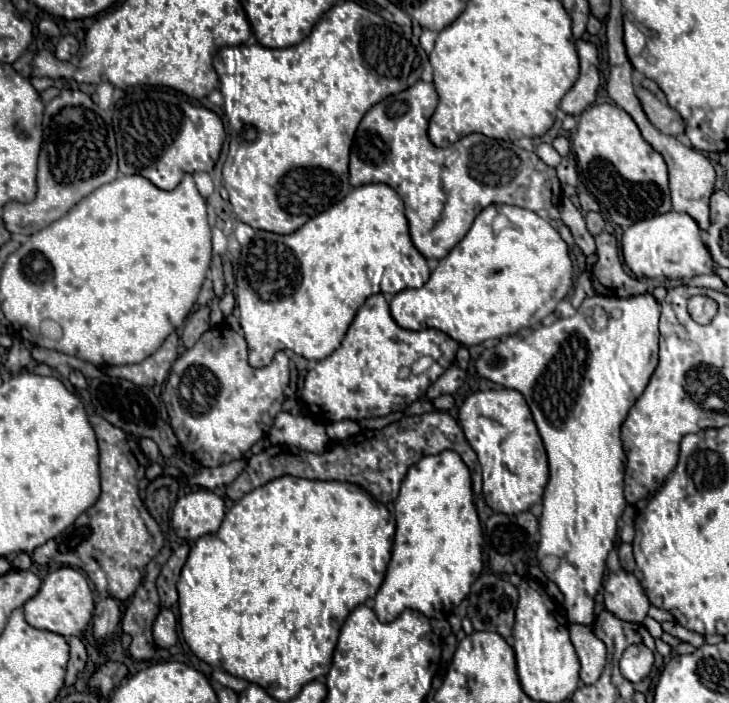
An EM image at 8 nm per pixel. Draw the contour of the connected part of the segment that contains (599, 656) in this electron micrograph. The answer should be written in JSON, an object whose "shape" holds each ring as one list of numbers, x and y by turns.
{"shape":[[570,624,570,640,578,652,580,658,580,680,582,684,594,684,602,668,606,664,606,646,596,634,592,632,590,626,584,624]]}

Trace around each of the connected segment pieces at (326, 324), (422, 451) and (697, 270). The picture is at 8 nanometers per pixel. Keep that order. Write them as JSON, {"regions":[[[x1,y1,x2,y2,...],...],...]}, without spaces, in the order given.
{"regions":[[[364,184,354,188,346,198,342,198,342,202,318,214,294,234,280,236,258,230,252,242,244,248,236,270,236,302,240,308,240,326,248,342,250,366,268,366,274,354,285,348,304,356,306,360,328,358,340,346,354,314,368,296,377,293,398,294,406,288,422,288,428,276,428,264,408,234,404,202,386,184]],[[428,412,420,416,406,416,400,422,394,422,386,426,384,430,362,430,356,436,340,442,332,442,322,454,312,454,306,450,298,450,292,446,272,446,268,452,252,454,240,472,240,476,228,484,226,496,230,500,240,500,244,494,264,486,266,482,280,478,280,476,296,476,296,478,308,478,308,480,338,480,338,482,352,482,362,486,366,492,376,496,378,502,390,504,398,498,400,484,414,462,428,454,440,454,442,450,454,450,460,454,464,464,472,472,472,488,476,494,480,494,480,464,476,458,476,452,466,442,462,428,458,422,446,414,446,412]],[[674,210,632,224,622,236,622,256,636,276,646,278,692,278,712,272,708,248,702,244,698,224,688,214]]]}

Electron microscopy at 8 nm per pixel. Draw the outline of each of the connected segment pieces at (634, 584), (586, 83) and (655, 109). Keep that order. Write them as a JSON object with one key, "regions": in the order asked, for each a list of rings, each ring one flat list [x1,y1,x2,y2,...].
{"regions":[[[620,572,608,576,604,582,604,606,620,620,642,624,650,602,636,576]],[[576,40,576,50,580,58,580,76,560,102,560,108,572,116,580,114,586,106,590,106,596,100,596,90,600,86,600,74,598,74,600,60,596,46,586,40]],[[638,88,636,90,636,96,642,104,642,110,646,112,648,120,662,132,662,134,668,134,668,136,678,136,684,132,684,124,682,124,682,116,672,110,670,106,662,104,654,94,650,94,648,90,644,88]]]}

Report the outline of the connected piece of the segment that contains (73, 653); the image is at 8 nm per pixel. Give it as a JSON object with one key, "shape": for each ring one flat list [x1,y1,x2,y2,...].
{"shape":[[70,636,68,644,70,644,70,660,68,660,68,668,66,668,66,686,74,684,76,676,86,666,86,648,84,648,82,640,78,636]]}

